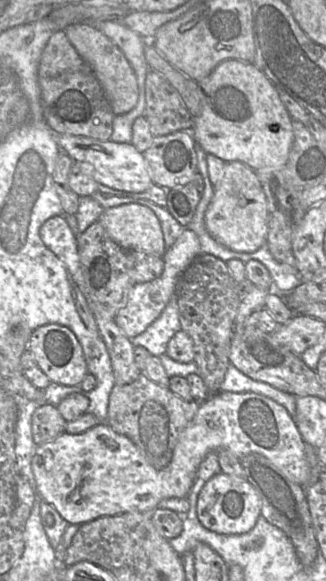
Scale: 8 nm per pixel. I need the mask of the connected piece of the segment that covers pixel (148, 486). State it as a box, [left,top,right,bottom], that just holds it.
[31,391,310,525]

